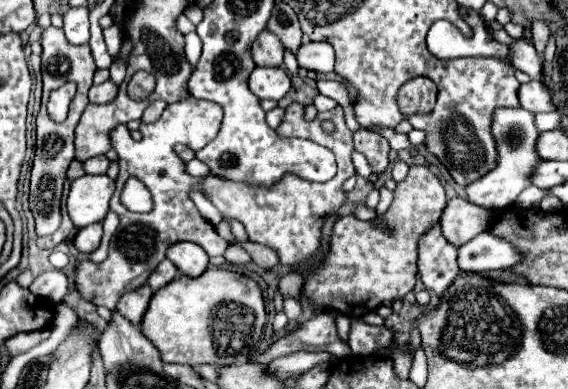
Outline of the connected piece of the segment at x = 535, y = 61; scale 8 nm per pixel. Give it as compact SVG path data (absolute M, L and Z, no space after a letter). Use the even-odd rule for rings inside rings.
M514 39L514 43L508 47L508 59L516 69L528 73L530 79L540 79L542 77L544 61L536 53L534 45L528 45L524 39Z

